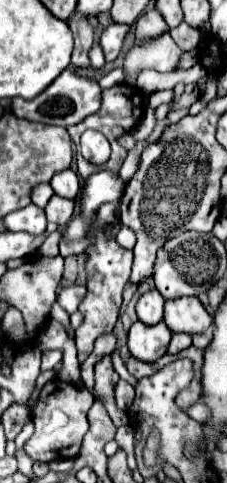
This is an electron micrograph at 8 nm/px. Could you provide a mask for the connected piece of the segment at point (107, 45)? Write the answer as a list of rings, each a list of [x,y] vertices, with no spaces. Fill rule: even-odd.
[[[110,24],[104,32],[102,32],[102,38],[100,38],[100,46],[102,46],[102,52],[104,52],[104,58],[106,62],[114,62],[122,50],[122,42],[124,42],[124,36],[128,34],[128,26],[126,24]]]

